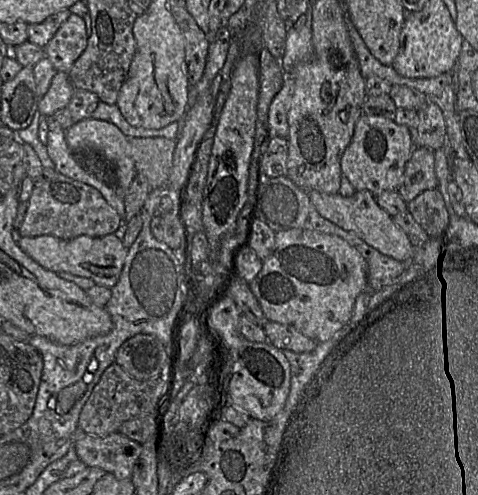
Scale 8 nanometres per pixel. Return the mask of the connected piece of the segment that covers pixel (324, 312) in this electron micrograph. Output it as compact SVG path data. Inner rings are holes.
M289 229L275 233L270 255L263 260L250 289L267 320L295 327L316 343L330 339L350 318L358 295L367 282L367 264L361 254L343 239L307 229Z

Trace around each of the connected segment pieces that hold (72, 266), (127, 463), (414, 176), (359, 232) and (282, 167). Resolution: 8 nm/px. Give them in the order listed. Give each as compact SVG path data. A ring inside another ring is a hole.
M116 233L102 237L78 236L72 239L60 239L51 235L22 237L17 244L25 254L49 271L89 278L96 285L110 289L118 282L128 253Z
M119 433L104 437L77 436L72 448L87 466L112 473L117 479L129 479L142 451L142 445Z
M418 146L406 163L403 181L398 192L404 201L409 203L422 192L434 190L437 187L434 152Z
M316 190L308 191L317 212L340 228L352 232L380 253L398 261L404 261L413 254L413 246L407 235L394 223L393 218L376 202L376 196L369 191L357 191L349 197L339 193L326 194Z
M270 136L261 144L259 171L271 178L285 176L287 158L287 140L278 136Z

